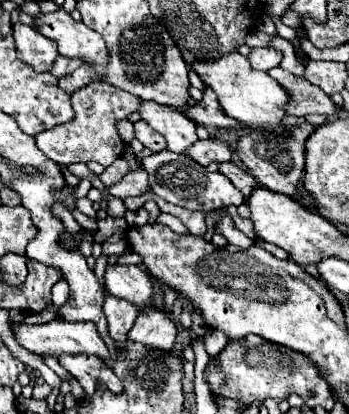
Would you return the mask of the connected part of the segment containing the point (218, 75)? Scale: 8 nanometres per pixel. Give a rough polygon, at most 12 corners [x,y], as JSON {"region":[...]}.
{"region":[[232,52],[190,68],[228,116],[282,128],[288,94]]}

